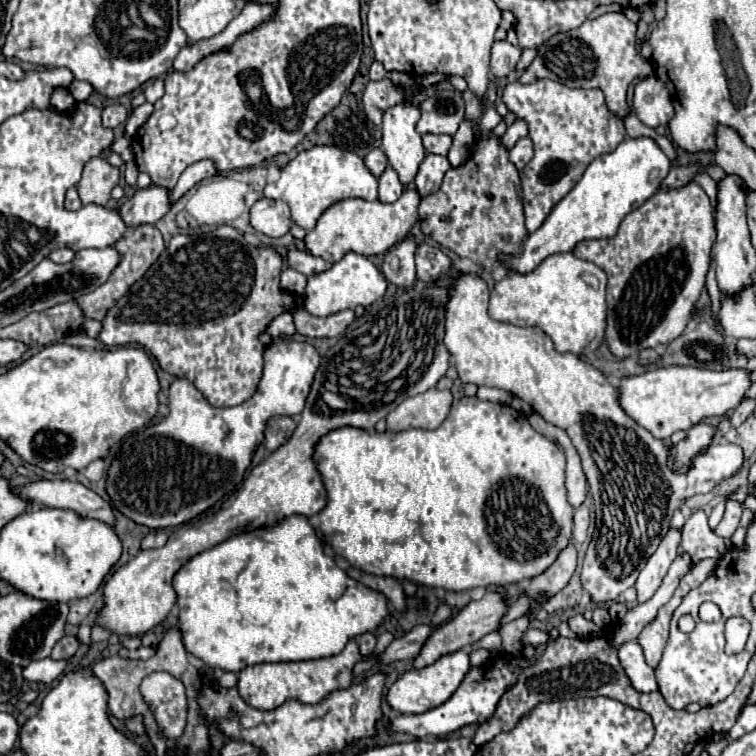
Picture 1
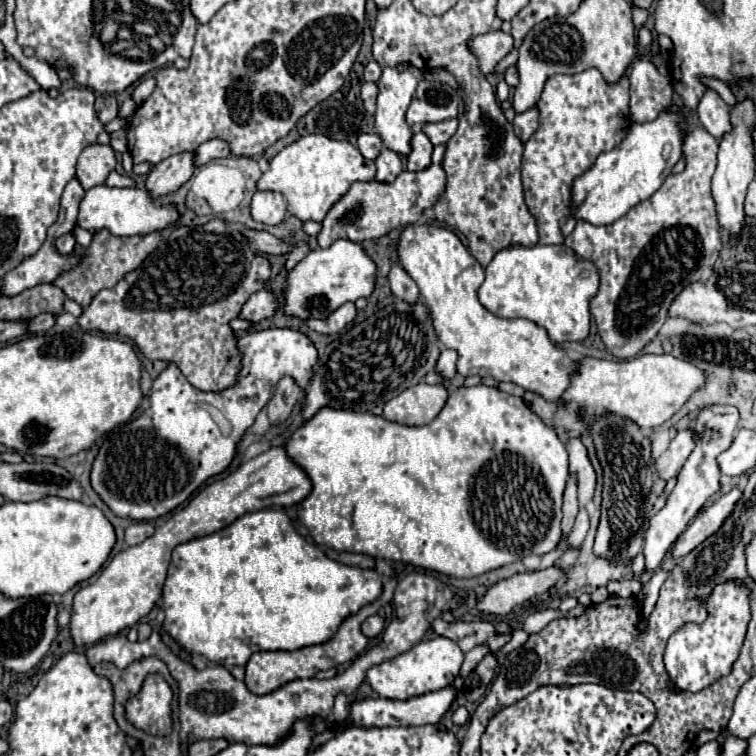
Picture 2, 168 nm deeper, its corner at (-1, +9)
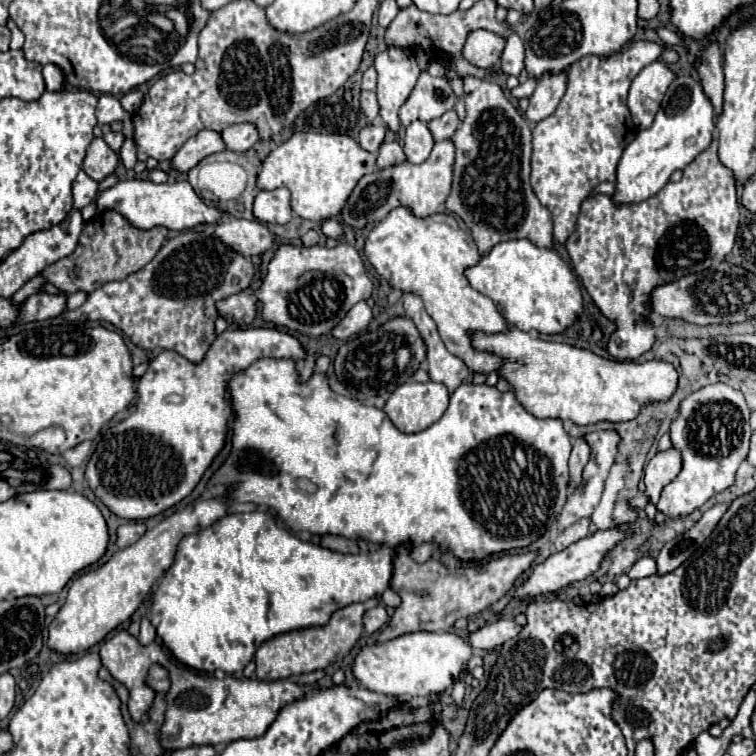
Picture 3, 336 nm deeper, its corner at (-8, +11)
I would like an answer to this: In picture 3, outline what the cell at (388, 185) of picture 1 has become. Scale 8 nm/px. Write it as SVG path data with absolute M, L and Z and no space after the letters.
M384 141L378 149L378 159L376 159L376 165L378 169L384 169L384 167L390 167L390 165L396 165L396 163L402 163L406 161L404 157L404 151L402 151L402 145L398 141Z

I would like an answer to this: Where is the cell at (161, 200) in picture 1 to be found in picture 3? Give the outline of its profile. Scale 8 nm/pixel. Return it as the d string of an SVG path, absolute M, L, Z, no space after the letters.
M202 129L198 135L190 137L182 149L174 155L172 159L172 167L178 171L190 171L194 165L198 165L204 157L216 153L216 151L224 151L226 145L222 141L220 133L214 133L210 129Z

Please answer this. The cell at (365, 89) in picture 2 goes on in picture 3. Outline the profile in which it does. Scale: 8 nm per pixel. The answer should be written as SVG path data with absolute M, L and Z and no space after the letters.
M362 91L360 95L360 107L368 119L368 123L372 123L378 115L378 101L376 101L376 93L372 91Z

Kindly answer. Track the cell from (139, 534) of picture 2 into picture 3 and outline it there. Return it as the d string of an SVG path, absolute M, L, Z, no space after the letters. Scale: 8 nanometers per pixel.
M124 523L124 525L120 525L118 531L116 531L116 545L118 545L118 549L124 549L124 547L132 545L144 533L146 533L146 525L144 523Z

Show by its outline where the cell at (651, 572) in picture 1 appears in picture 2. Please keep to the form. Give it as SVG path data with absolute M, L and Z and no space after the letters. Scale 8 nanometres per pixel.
M709 405L699 411L695 425L693 425L693 429L699 435L697 445L693 453L689 455L689 459L685 461L683 469L679 471L677 485L667 497L667 505L651 517L649 529L645 533L645 547L643 547L645 571L655 573L659 569L665 553L673 547L677 537L687 529L689 521L701 511L705 501L719 491L719 467L717 467L715 457L731 445L735 431L737 431L737 421L739 421L739 411L731 405Z

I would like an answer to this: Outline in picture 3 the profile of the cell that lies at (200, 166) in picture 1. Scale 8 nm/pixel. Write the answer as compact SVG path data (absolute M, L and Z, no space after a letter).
M242 123L242 125L230 125L222 131L222 139L226 143L226 149L230 151L248 151L260 137L258 137L258 129L254 129L254 125L250 123Z

